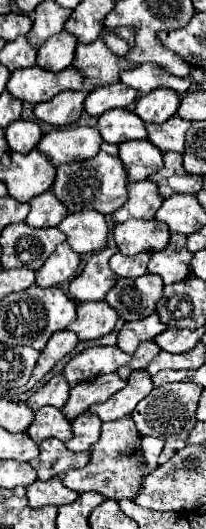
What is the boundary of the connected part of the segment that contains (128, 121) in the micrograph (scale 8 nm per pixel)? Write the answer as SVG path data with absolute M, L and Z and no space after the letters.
M113 109L103 113L99 117L97 129L107 143L115 143L115 145L129 139L141 139L141 141L147 139L145 123L133 111L127 109Z

